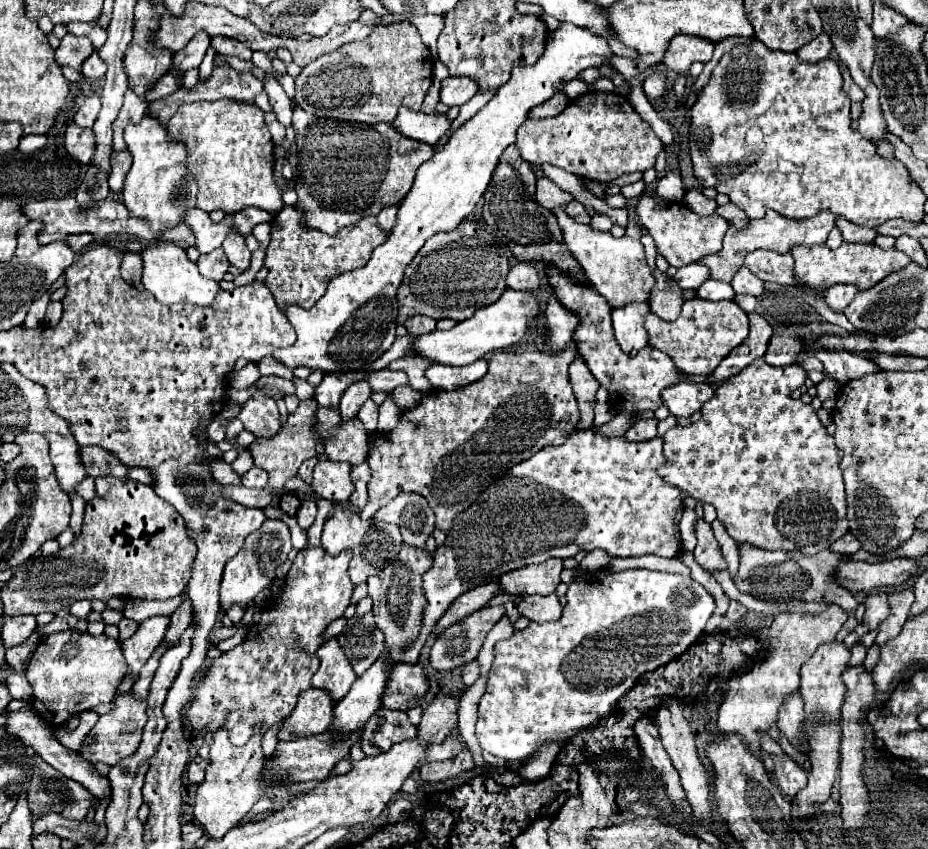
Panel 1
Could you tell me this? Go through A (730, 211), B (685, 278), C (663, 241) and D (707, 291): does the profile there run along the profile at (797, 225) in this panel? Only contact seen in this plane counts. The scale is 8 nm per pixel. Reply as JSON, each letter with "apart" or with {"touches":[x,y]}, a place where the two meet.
{"A":{"touches":[740,229]},"B":{"touches":[707,267]},"C":{"touches":[719,250]},"D":{"touches":[719,280]}}

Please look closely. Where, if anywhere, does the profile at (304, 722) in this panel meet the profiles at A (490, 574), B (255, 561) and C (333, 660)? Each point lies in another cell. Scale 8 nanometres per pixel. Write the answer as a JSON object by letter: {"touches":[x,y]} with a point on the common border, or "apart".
{"A":{"touches":[332,717]},"B":"apart","C":{"touches":[324,692]}}

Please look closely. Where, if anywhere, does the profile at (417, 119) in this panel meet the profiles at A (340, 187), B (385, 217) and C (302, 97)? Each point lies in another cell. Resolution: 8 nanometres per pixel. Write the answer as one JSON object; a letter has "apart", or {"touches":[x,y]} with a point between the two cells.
{"A":{"touches":[410,137]},"B":"apart","C":{"touches":[408,108]}}

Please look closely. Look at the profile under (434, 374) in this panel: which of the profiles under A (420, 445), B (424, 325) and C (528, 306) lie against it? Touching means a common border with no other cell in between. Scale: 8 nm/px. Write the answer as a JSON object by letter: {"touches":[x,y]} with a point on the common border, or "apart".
{"A":{"touches":[466,385]},"B":"apart","C":{"touches":[458,365]}}

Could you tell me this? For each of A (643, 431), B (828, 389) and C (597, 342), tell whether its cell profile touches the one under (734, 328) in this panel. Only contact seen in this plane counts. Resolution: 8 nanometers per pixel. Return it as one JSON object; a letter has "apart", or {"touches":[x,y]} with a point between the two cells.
{"A":"apart","B":"apart","C":{"touches":[670,358]}}

